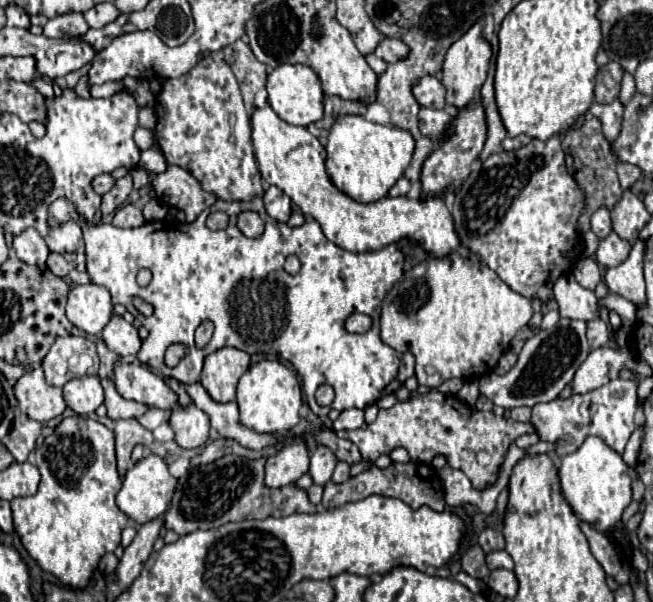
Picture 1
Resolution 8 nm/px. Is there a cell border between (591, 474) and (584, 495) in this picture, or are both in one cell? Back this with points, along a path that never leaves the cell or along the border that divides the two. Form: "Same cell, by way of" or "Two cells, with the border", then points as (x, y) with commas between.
Same cell, by way of (581, 495)

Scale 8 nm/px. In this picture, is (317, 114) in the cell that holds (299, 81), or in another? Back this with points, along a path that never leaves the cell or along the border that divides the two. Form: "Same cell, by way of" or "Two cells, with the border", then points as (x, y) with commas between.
Same cell, by way of (309, 109)

